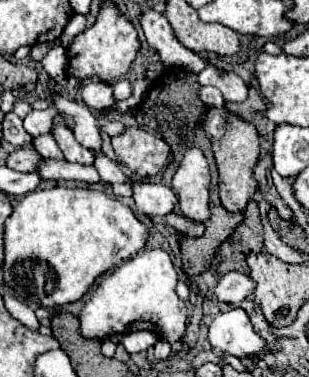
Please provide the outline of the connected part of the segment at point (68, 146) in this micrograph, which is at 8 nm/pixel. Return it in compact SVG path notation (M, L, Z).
M64 123L54 125L52 135L54 135L54 139L56 139L60 151L62 151L64 157L66 157L68 161L76 161L76 163L88 163L88 165L92 165L92 161L94 161L94 153L90 151L90 149L82 147L82 145L76 141L73 131L65 126Z

